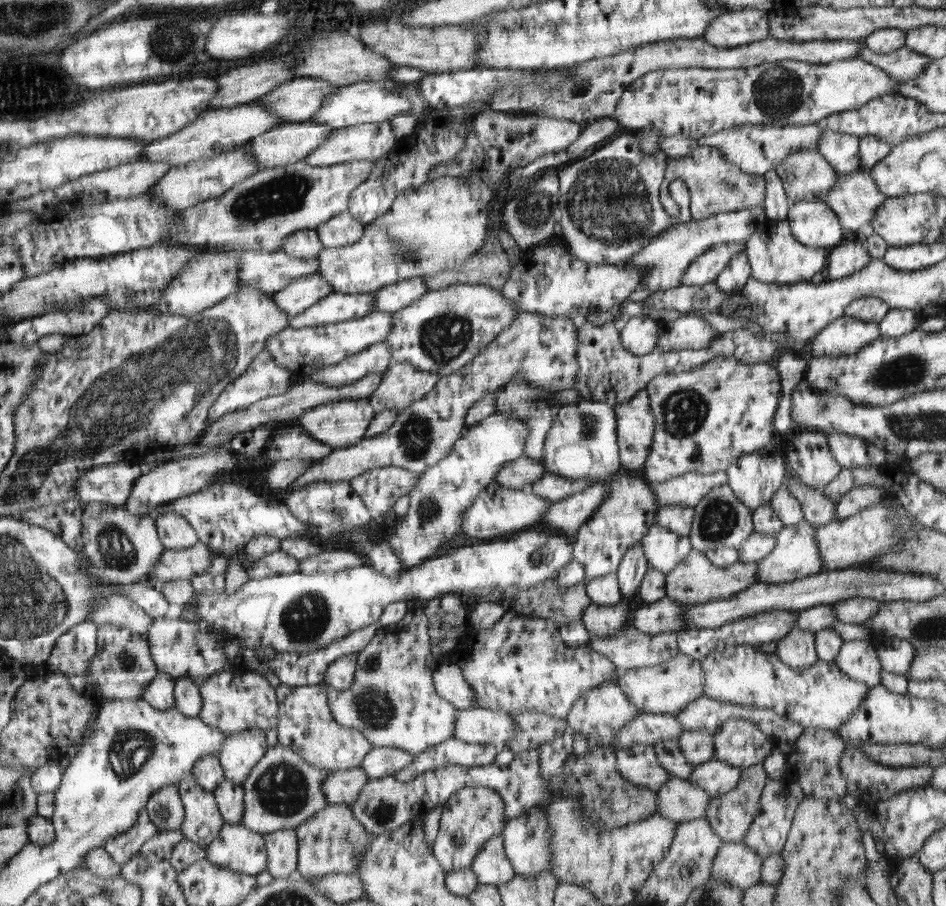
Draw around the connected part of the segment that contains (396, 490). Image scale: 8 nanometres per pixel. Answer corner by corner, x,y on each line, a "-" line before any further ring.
398,466
376,467
349,481
366,508
375,516
384,515
400,497
418,486
418,473

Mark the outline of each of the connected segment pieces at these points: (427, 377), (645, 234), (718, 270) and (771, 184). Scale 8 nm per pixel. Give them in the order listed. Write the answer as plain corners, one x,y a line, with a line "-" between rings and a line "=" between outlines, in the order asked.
391,362
380,387
368,396
368,401
375,413
388,407
402,409
428,394
439,381
432,372
417,370
405,362
=
620,136
608,146
593,150
565,167
558,173
564,245
575,259
594,265
624,265
632,256
652,243
656,236
680,222
666,211
659,198
659,189
666,178
668,156
664,151
644,153
638,146
638,138
=
728,242
712,247
688,266
683,273
681,285
703,286
714,282
728,268
733,257
746,250
745,242
=
768,170
763,174
767,196
764,198
765,221
787,220
791,200
784,190
782,179
776,170

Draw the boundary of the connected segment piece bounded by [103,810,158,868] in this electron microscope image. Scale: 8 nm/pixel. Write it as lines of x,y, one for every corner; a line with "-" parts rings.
140,811
140,818
121,835
116,835
104,844
104,849
111,855
116,864
125,868
128,860
142,850
143,845
152,836
158,834
156,824
148,816
148,811

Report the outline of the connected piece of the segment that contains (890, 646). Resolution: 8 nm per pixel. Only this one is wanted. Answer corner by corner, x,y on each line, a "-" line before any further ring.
896,638
884,642
876,649
882,669
904,676
908,673
908,667
914,659
914,651
914,646
908,640

